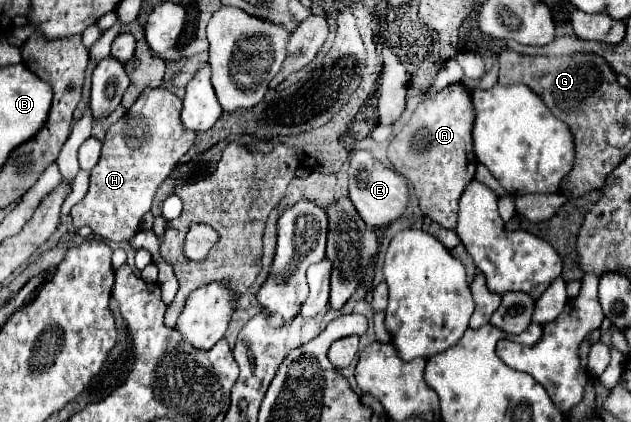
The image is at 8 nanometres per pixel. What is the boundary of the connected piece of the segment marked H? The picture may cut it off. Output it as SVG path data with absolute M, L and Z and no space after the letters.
M145 89L131 111L111 125L101 157L91 169L89 191L71 209L75 229L89 225L95 235L109 241L129 241L135 235L141 217L151 209L157 187L195 143L195 133L181 123L181 107L183 101L167 89Z

